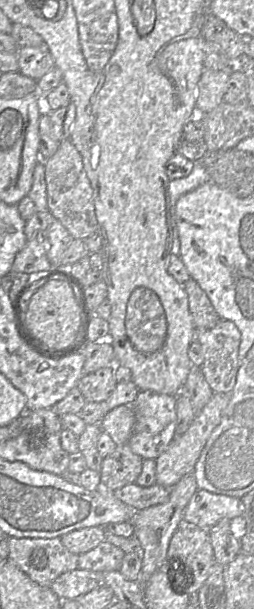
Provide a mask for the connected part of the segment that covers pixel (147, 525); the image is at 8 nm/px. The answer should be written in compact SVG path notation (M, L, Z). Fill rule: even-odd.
M188 473L172 486L169 499L165 503L138 510L130 520L135 528L135 536L141 543L143 555L142 569L139 578L142 592L152 574L164 563L170 540L173 534L183 524L184 510L197 489L198 486L194 473Z

